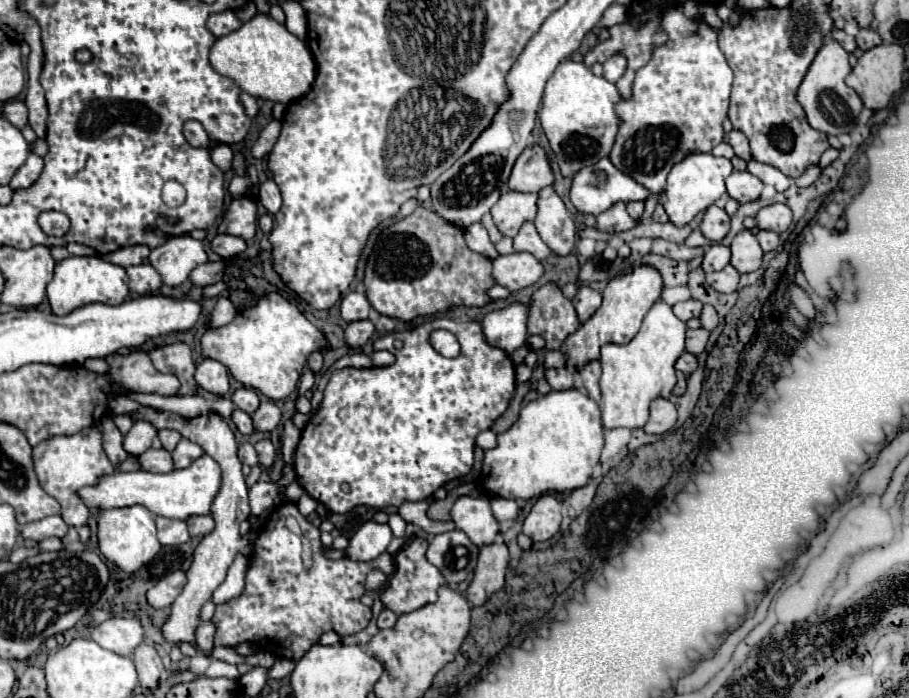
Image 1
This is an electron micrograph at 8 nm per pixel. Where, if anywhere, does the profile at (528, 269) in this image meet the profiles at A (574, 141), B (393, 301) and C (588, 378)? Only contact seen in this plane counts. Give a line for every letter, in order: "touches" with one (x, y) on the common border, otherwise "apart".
A: apart
B: touches (491, 272)
C: apart

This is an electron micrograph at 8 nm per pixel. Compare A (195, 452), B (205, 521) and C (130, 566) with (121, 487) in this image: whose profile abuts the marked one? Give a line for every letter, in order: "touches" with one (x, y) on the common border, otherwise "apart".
A: touches (190, 463)
B: touches (197, 514)
C: touches (129, 506)

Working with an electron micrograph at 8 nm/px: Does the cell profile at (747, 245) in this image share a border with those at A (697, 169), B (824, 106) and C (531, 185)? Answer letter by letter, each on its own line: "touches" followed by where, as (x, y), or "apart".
A: apart
B: apart
C: apart

